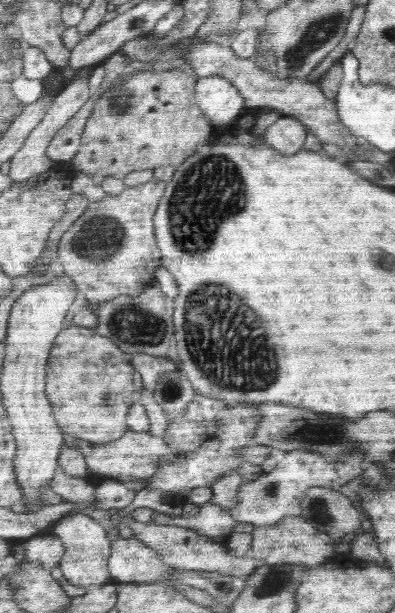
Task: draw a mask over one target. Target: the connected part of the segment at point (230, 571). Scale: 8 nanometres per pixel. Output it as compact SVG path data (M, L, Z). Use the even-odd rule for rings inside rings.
M132 515L124 517L122 523L126 523L132 528L134 539L140 540L144 545L156 550L162 562L167 566L189 572L194 570L218 572L222 575L236 576L236 578L243 578L244 580L247 580L257 570L254 560L249 557L230 555L223 543L211 542L206 536L201 536L198 531L178 528L178 526L144 525L134 519Z

